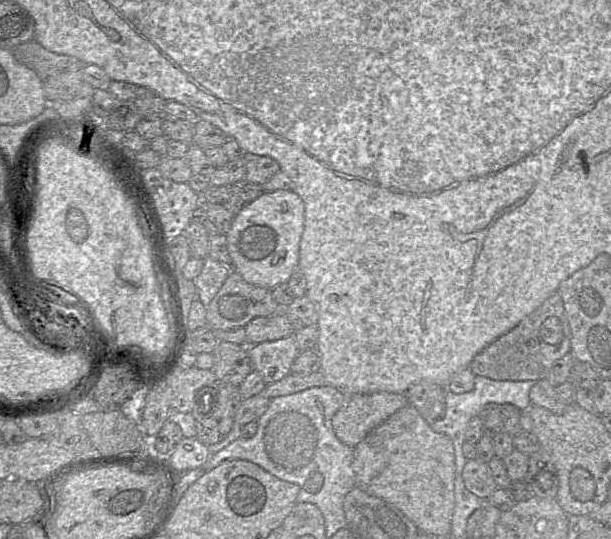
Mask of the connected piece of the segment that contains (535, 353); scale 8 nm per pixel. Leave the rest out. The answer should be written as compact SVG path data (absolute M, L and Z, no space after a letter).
M556 291L506 334L481 350L469 369L494 380L538 381L545 379L554 363L571 351L571 330L563 300Z

